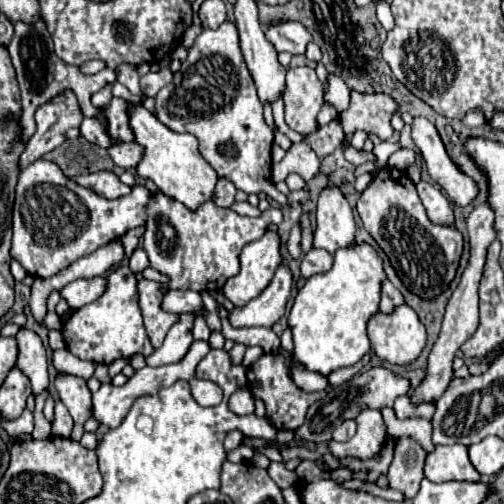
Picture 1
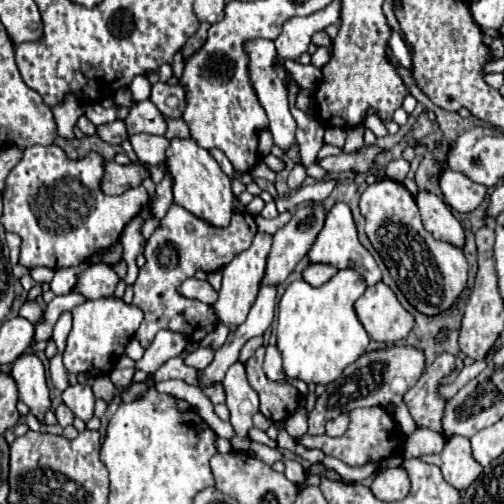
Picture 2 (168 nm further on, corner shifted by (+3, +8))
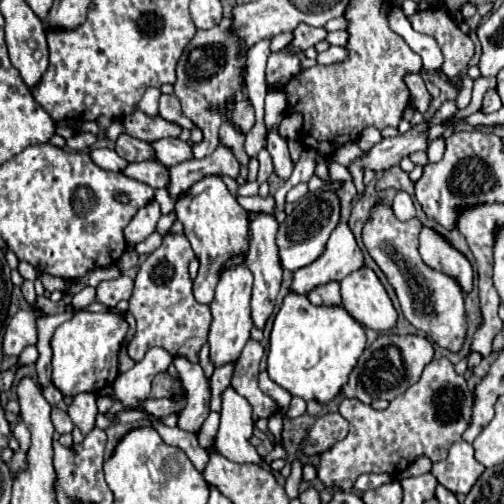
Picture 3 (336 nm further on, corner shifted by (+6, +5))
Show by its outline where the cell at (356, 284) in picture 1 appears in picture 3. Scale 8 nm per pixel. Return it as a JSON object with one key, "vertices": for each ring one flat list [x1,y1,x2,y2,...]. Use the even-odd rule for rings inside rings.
{"vertices":[[288,293,270,333,268,375,274,383,302,399,328,403,348,381,366,345,366,333,342,305,312,305,306,295]]}

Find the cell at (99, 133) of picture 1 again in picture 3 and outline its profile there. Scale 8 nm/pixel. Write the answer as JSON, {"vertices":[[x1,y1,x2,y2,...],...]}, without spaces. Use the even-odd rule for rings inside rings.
{"vertices":[[120,133,120,137,116,139,116,153,120,157,124,157,126,161,146,161,152,159,152,147,148,147,146,141,134,139,126,133]]}

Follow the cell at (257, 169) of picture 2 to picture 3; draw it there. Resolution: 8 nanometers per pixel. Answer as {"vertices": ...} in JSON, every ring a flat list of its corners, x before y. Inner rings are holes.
{"vertices":[[224,123,224,125,220,127,220,143,232,149,232,153,234,153,234,157,238,159,240,165,248,167,250,157,248,157,246,151,244,151,244,133,238,133,232,125]]}

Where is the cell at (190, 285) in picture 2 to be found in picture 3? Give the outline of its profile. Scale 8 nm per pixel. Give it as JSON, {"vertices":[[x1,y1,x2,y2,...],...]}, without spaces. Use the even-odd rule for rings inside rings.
{"vertices":[[206,175,190,185,176,201,176,217,184,225,184,233,200,261,198,277,194,279,194,297,198,303,208,305,214,299,214,287,222,263,234,253,248,249,248,213,236,203,236,197,226,189,220,175]]}

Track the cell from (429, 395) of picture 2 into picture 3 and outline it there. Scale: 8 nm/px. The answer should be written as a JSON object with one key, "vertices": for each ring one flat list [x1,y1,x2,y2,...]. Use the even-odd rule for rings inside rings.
{"vertices":[[440,357,430,361,424,367,420,381,392,399,388,409,376,411,356,399,344,399,340,403,340,415,350,423,350,431,342,441,320,455,318,477,326,487,350,491,362,473,390,473,396,477,408,469,422,455,422,437,424,455,432,461,444,459,450,445,462,439,462,433,470,423,472,391,466,387,466,379,456,373,454,365,446,357]]}

